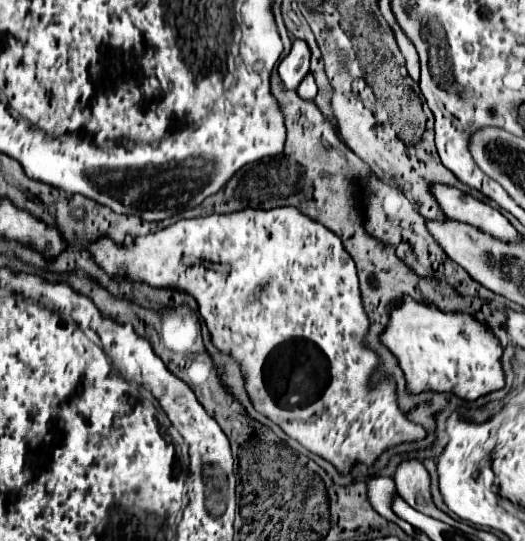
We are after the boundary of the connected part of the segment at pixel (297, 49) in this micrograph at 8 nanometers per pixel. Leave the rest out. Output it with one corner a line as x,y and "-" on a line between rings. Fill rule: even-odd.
295,39
289,55
279,63
279,75
285,87
297,89
303,75
309,73
309,47
303,39

